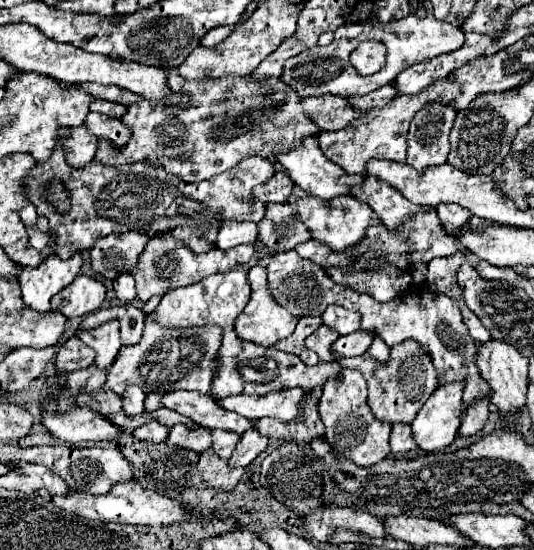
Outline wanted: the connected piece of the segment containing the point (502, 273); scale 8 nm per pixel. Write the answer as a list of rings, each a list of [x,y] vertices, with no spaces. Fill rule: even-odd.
[[[480,261],[476,265],[476,271],[482,279],[506,279],[506,281],[514,281],[518,279],[518,273],[514,273],[510,267],[494,267],[488,261]]]

